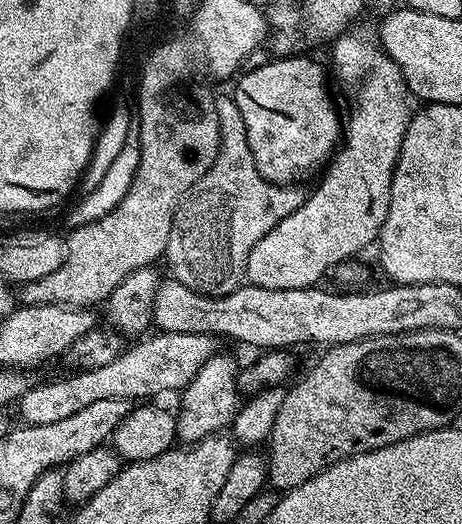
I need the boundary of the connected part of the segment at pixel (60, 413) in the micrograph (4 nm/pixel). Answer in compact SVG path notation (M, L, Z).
M159 332L154 335L132 347L126 347L122 354L106 366L82 369L67 378L32 385L17 401L20 421L23 424L48 425L61 422L90 403L101 402L104 398L135 402L146 399L146 394L182 391L196 371L217 350L216 339L207 333Z

